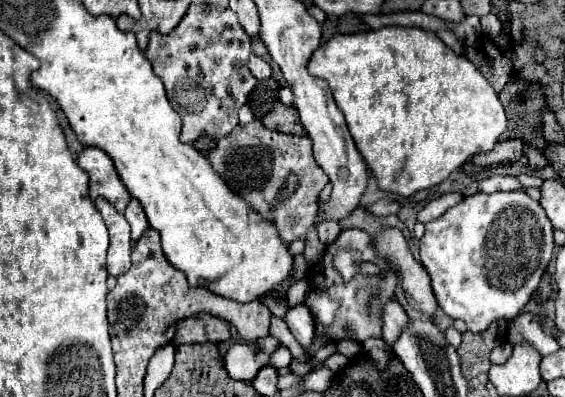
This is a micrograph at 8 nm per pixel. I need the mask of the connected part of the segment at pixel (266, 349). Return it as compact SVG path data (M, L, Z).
M266 335L260 341L252 343L234 343L224 355L224 365L230 377L240 381L252 381L256 373L270 365L270 357L280 349L280 339Z

